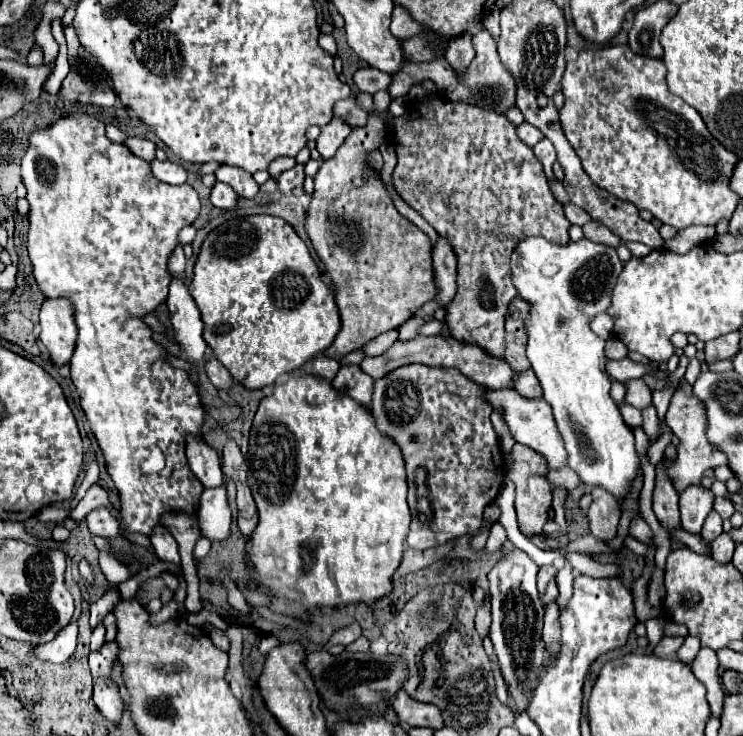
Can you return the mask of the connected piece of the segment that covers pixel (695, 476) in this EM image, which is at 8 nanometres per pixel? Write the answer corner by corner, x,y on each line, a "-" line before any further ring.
685,381
681,383
681,389
673,395
669,411
665,415
665,423
679,437
679,445
677,445
679,455
675,461
663,457
661,463
667,465
665,475
671,479
677,493
683,493
691,485
699,485
701,477
703,477
703,469
725,465
725,455
721,455
717,451
717,447
709,447
709,441
705,439
705,407
701,407
701,403
697,403
697,399
693,399
693,395
689,395
689,387
691,385

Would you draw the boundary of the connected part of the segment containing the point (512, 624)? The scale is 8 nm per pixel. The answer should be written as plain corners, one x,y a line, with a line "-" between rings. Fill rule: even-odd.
511,541
503,545
503,551
505,551
503,559
489,573
489,595
491,595
491,615
493,615
489,637
497,653
501,675
507,683
507,691
515,701
511,711
519,715
527,711
533,695
531,691
535,689
531,687
531,683
539,681
547,661
545,647
541,641
545,605
541,603
535,587
535,575
539,567
527,557
527,553
517,549

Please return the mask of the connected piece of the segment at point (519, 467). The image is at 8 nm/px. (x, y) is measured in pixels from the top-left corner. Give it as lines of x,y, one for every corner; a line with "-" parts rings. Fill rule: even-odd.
513,445
511,449
513,455
513,463
507,467
507,477
515,483
515,509
517,509
517,517
519,517
519,527
523,535
541,535
543,533
543,525
547,523
547,511
551,507
551,499
553,499
553,491
551,485
547,481
547,473
549,467
545,463
545,457
539,455
537,451
533,451
531,447
521,447
521,445

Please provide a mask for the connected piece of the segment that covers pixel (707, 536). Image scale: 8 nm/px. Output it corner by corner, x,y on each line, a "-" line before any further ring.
711,511
709,515
707,515
707,519
705,519
705,523
703,523
703,529
701,529
701,537
707,541
707,543
711,543
715,537
719,537
723,533
723,529
721,529
721,517
719,517
719,513
717,511

